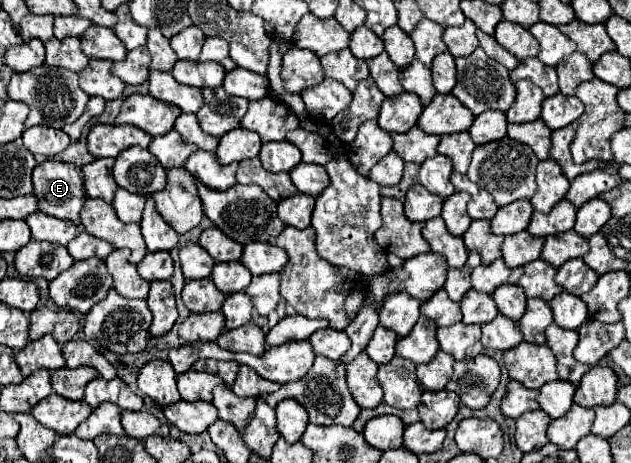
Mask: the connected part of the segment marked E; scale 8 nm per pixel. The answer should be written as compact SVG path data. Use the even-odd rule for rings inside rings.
M47 159L33 169L33 185L33 193L39 197L39 211L81 225L79 211L87 193L79 167Z

